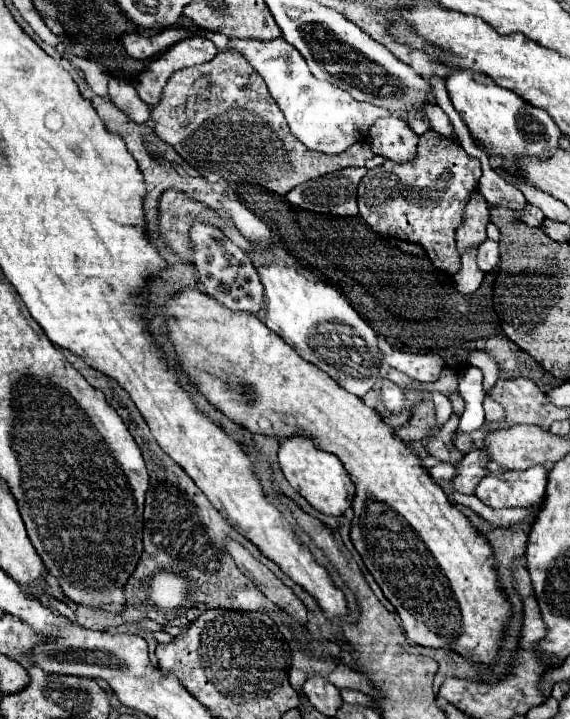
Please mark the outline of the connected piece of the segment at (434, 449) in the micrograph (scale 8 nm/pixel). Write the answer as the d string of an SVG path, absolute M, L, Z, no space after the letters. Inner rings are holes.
M453 413L447 423L441 427L441 431L435 435L435 437L431 437L431 439L427 439L427 443L425 443L425 447L427 447L427 451L435 457L435 459L439 459L439 461L447 461L447 463L459 463L459 459L463 457L463 453L459 453L455 447L453 447L453 433L457 430L458 424L461 416Z

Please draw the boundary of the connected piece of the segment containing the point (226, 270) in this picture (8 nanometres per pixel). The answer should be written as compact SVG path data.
M195 221L189 231L189 237L193 241L193 263L199 271L199 281L203 283L205 293L217 299L221 305L229 307L231 311L245 311L257 315L263 303L263 285L249 257L217 227L209 223Z

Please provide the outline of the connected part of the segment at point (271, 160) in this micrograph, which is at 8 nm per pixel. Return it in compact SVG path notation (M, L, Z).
M221 51L215 59L179 69L171 75L163 89L163 99L159 105L153 107L151 119L157 123L155 133L169 145L177 149L177 153L201 173L201 177L209 181L225 179L235 183L253 183L261 185L277 195L285 195L289 189L309 181L317 179L325 173L345 169L345 167L363 167L369 157L373 157L371 147L367 143L355 143L347 151L339 155L319 155L317 151L311 151L303 147L301 141L297 141L291 133L283 113L277 107L275 99L269 95L267 85L257 75L257 71L243 59L237 51Z

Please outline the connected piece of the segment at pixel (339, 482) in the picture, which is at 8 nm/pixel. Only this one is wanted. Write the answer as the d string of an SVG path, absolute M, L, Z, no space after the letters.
M289 437L285 443L281 443L279 449L279 465L283 469L283 475L287 477L289 485L303 495L313 509L325 515L343 515L347 509L351 509L355 487L343 467L343 463L327 453L317 449L307 437Z

